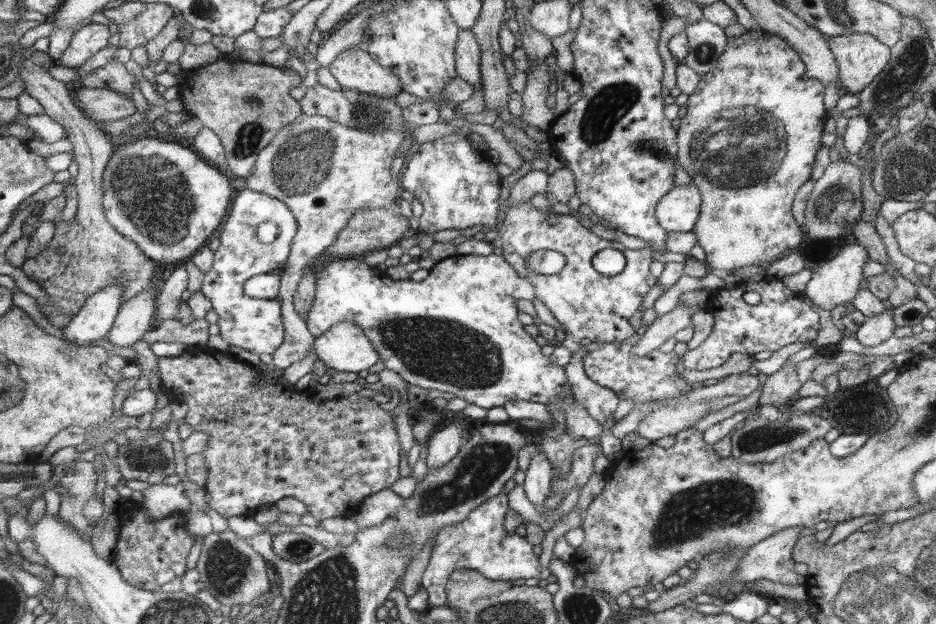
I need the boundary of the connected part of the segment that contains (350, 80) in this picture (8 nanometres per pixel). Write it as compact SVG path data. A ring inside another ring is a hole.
M360 47L341 53L329 67L329 72L342 89L392 100L403 92L399 77Z

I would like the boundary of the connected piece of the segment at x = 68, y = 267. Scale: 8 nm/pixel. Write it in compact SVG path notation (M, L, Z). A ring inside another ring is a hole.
M36 51L23 62L21 77L26 85L25 93L44 108L46 115L66 128L66 138L74 146L70 153L74 155L72 159L79 169L75 178L78 212L74 220L55 221L55 232L50 243L36 257L28 257L23 268L26 276L50 296L53 306L41 306L42 313L50 324L64 328L87 303L88 298L114 281L120 281L124 287L123 304L142 294L154 281L154 262L135 241L128 240L107 219L103 206L103 176L114 146L110 137L106 138L102 130L98 129L97 122L90 120L74 103L70 96L73 86L54 80L46 71L53 65L50 54ZM57 248L64 248L64 252L58 253Z

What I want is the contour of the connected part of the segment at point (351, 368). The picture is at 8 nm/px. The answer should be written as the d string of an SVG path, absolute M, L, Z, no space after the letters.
M342 321L314 339L313 347L328 368L338 372L360 372L380 360L372 340L352 321Z

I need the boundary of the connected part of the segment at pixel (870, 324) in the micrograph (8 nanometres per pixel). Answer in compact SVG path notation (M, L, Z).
M893 309L884 313L866 317L862 326L856 331L856 339L866 347L876 346L892 337L897 324L893 319Z

